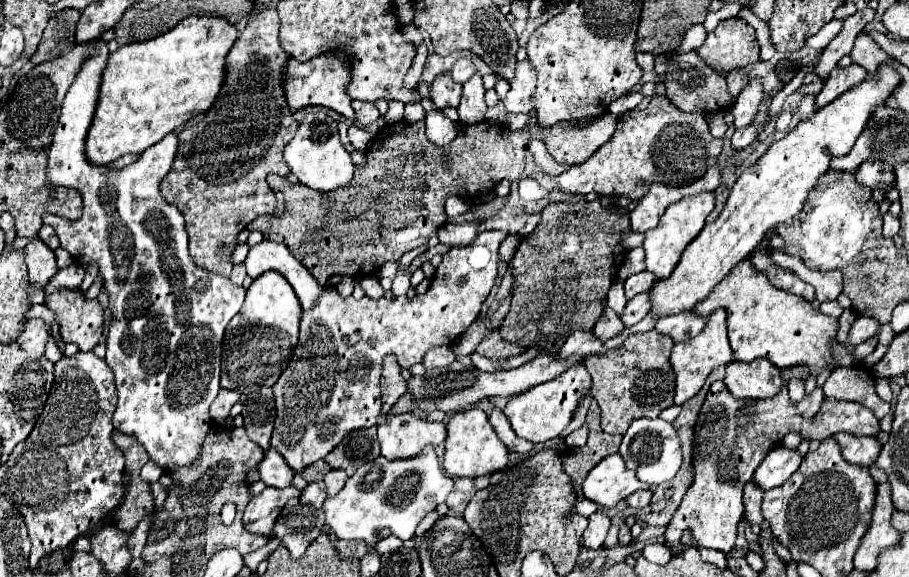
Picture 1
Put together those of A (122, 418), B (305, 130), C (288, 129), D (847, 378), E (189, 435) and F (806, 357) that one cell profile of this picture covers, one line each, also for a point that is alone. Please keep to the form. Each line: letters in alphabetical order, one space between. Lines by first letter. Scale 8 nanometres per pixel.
A E
B
C
D
F

